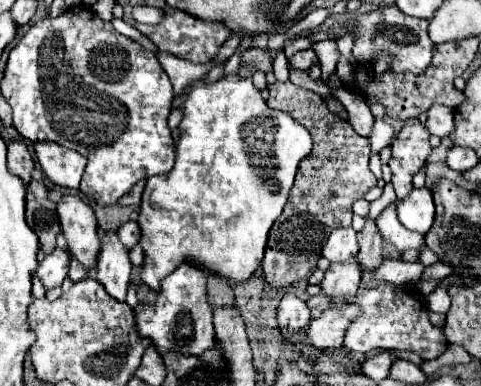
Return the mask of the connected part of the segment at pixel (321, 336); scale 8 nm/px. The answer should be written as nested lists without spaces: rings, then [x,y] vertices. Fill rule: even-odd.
[[[347,305],[343,311],[327,309],[319,319],[313,319],[307,327],[307,341],[319,349],[335,349],[341,347],[345,331],[351,321],[361,313],[357,305]]]

